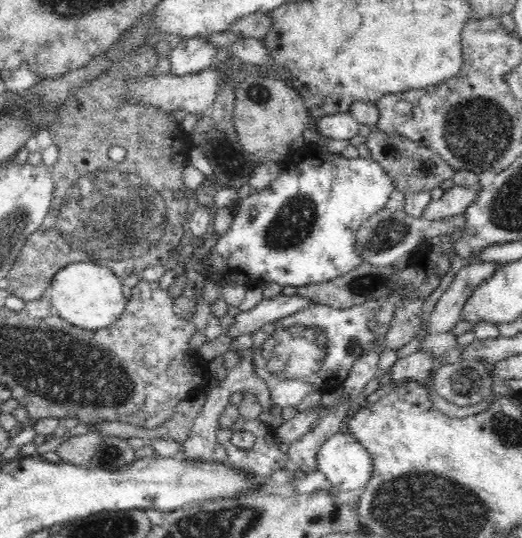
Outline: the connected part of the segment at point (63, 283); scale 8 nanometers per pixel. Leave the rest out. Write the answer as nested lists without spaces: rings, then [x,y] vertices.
[[[91,262],[67,264],[53,276],[51,303],[54,314],[84,330],[108,328],[124,312],[128,298],[122,291],[122,280],[112,269]]]

